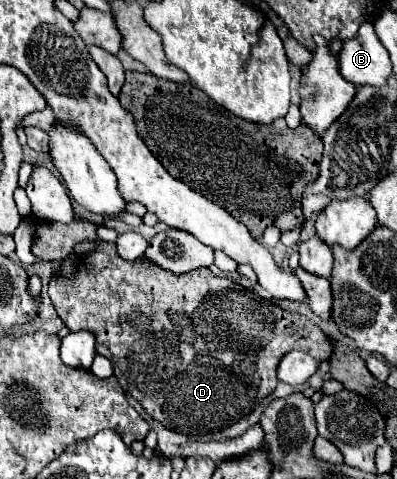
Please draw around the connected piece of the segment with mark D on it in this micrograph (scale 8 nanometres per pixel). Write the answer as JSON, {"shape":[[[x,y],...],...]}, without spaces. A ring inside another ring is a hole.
{"shape":[[[37,216],[29,218],[35,228],[31,252],[41,260],[55,264],[49,280],[49,296],[59,318],[71,332],[85,328],[95,334],[95,350],[111,360],[119,386],[127,394],[133,394],[145,412],[165,428],[181,434],[211,434],[231,426],[239,418],[251,414],[259,402],[275,390],[275,370],[285,352],[300,350],[319,362],[327,360],[333,352],[333,346],[323,330],[311,320],[281,310],[277,304],[259,298],[253,290],[247,290],[229,278],[213,276],[213,272],[207,268],[175,276],[155,266],[145,256],[133,262],[119,258],[115,244],[101,240],[97,242],[97,228],[89,220],[59,224]],[[85,240],[95,242],[95,248],[79,254],[75,274],[65,276],[61,272],[61,262],[69,256],[75,256],[75,244]]]}

